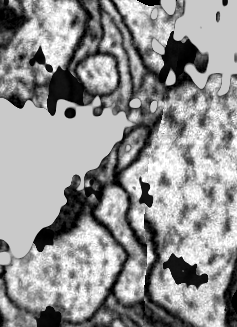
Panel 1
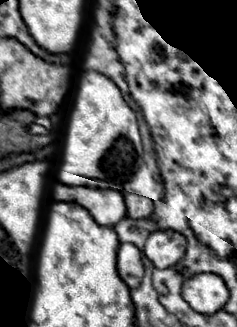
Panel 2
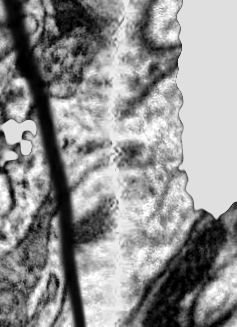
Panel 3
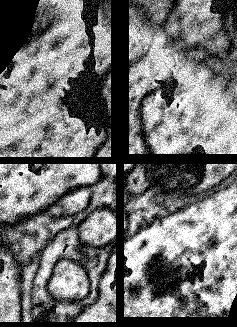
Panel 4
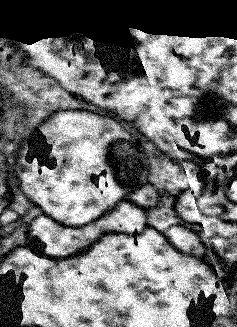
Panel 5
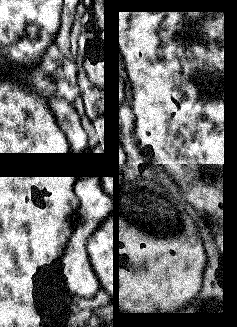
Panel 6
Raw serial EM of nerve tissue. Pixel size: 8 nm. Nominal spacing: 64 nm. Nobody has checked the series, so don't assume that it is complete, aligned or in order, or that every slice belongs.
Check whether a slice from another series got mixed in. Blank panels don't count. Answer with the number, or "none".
3

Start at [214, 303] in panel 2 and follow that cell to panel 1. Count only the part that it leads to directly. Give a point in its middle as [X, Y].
[98, 72]

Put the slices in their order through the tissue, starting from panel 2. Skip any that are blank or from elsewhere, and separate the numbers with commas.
2, 5, 4, 1, 6

